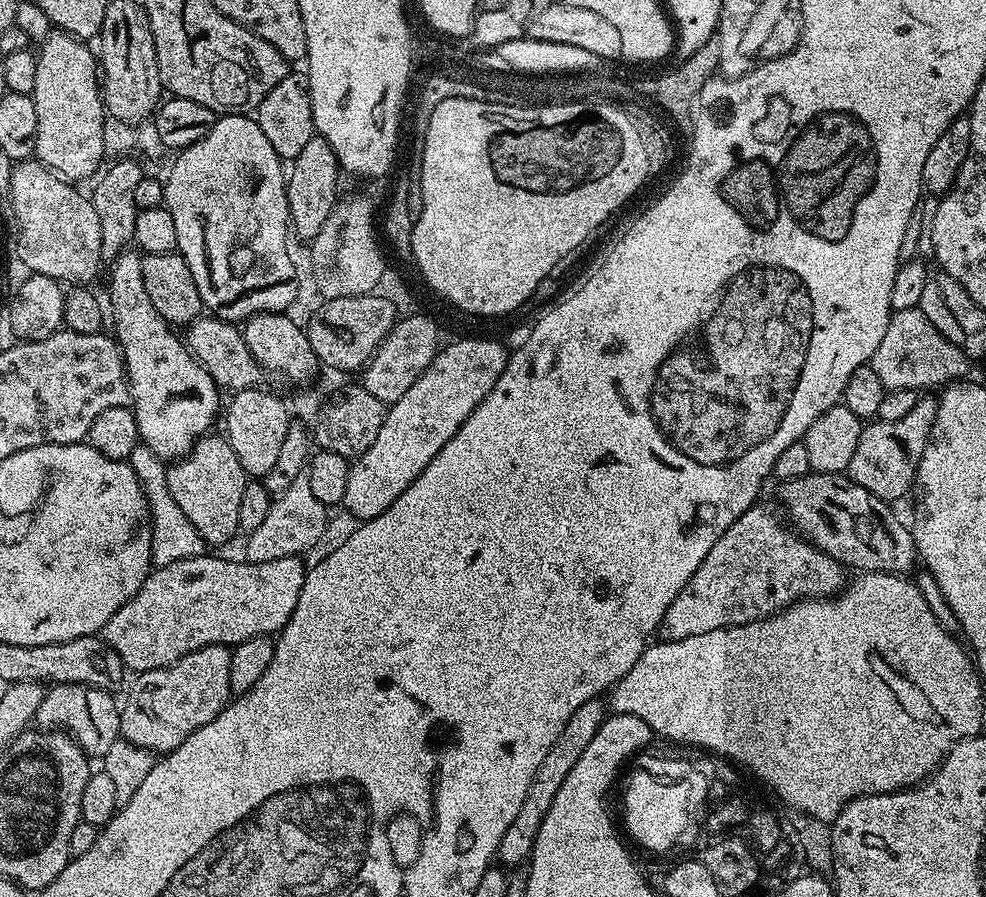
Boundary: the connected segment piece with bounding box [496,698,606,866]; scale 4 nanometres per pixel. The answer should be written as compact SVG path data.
M600 698L578 706L578 710L570 714L570 718L562 726L562 734L558 734L554 746L546 750L546 758L542 758L538 770L534 770L530 790L526 790L526 798L518 810L518 815L514 817L514 822L510 822L506 834L502 834L502 842L498 842L496 856L501 865L520 866L531 857L532 847L538 838L538 830L542 830L542 818L546 818L546 810L550 810L550 802L554 802L554 794L558 794L562 782L566 782L566 774L570 774L572 767L578 763L578 758L582 758L586 746L590 746L590 738L598 734L604 719L606 719L606 704Z

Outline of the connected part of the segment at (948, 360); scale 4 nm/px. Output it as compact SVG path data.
M919 308L893 313L886 332L870 361L875 374L887 391L894 389L926 390L928 386L950 384L962 379L970 370L970 360L961 345L938 334Z

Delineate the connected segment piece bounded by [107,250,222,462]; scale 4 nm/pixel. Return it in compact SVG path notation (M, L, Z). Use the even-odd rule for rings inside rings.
M122 251L111 261L110 268L112 281L108 284L107 307L110 309L110 324L112 320L111 331L124 353L128 395L132 413L136 415L139 443L157 461L175 462L185 456L200 437L209 435L211 428L208 427L215 420L217 423L222 412L221 389L192 356L187 343L181 337L179 340L168 321L154 310L154 302L150 302L146 281L142 278L141 253Z

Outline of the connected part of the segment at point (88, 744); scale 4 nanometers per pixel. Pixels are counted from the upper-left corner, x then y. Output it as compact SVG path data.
M54 684L47 689L38 707L35 723L44 730L63 730L89 758L102 758L114 742L121 739L118 700L107 688L91 688L89 684Z

